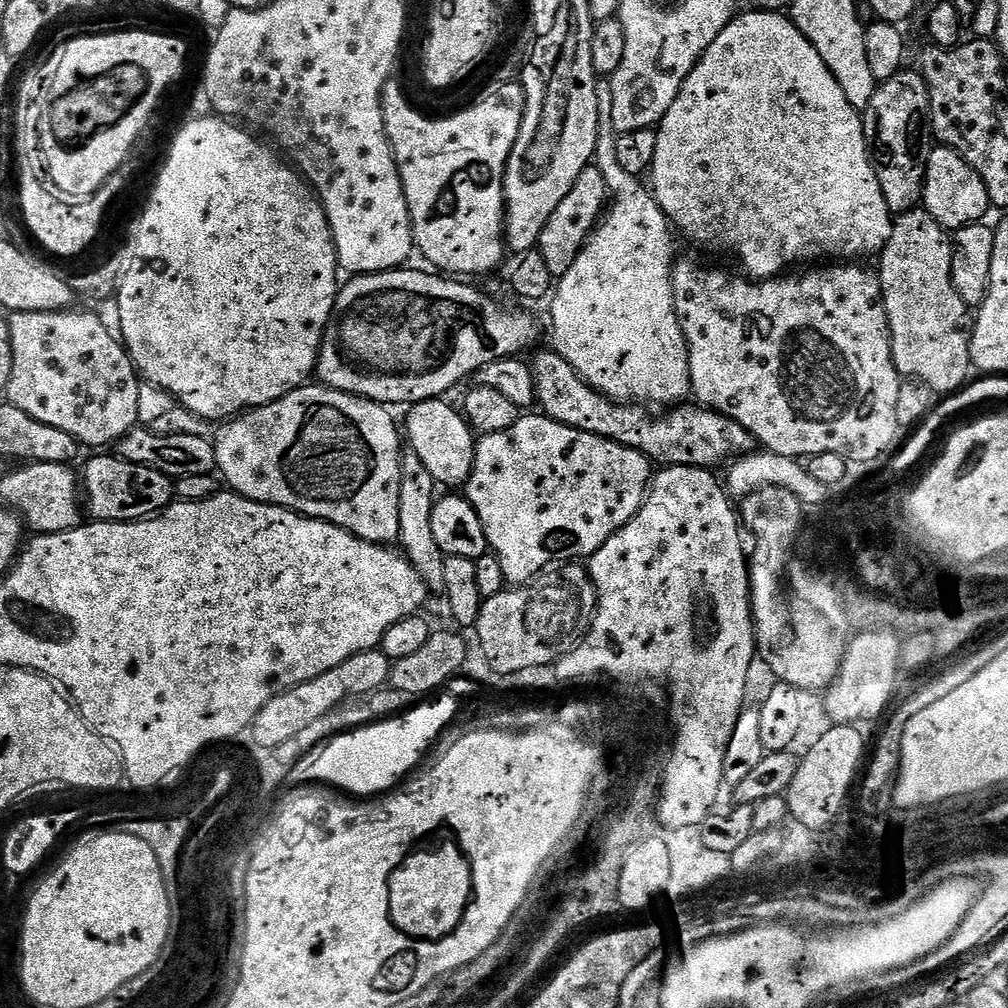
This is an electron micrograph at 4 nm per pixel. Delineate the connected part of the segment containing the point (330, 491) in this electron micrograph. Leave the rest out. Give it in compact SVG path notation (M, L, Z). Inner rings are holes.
M319 382L309 383L302 388L296 388L290 394L278 398L278 402L270 402L261 408L250 408L238 416L231 417L227 422L221 423L214 435L216 446L216 467L223 483L238 496L245 496L259 504L273 504L276 508L289 508L291 512L298 512L302 516L310 516L313 520L324 520L339 528L345 528L350 534L362 538L371 544L392 546L400 539L398 530L398 486L402 482L400 458L402 455L402 432L396 429L392 416L383 404L375 404L363 396L351 396L339 392Z

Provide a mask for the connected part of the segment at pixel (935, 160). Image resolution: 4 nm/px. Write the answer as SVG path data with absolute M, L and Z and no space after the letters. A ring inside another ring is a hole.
M936 146L929 151L926 162L926 178L924 179L924 211L928 212L942 225L943 228L955 230L967 224L979 224L990 212L986 182L952 148Z

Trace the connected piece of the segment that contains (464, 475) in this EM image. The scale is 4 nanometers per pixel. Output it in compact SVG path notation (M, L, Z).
M437 398L423 400L411 405L408 412L408 432L406 428L407 447L422 458L426 470L436 479L437 485L449 484L449 489L456 490L459 486L467 485L472 473L474 458L476 457L477 437L468 426L467 420L459 411L456 412L447 404L447 399Z

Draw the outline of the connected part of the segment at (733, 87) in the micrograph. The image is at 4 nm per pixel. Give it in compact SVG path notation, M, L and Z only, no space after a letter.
M759 10L747 11L748 12L744 13L741 11L739 15L728 23L726 30L722 30L722 34L718 34L718 38L714 38L714 42L710 42L710 46L704 51L702 58L694 66L694 70L690 70L690 74L682 82L682 86L678 90L678 98L674 98L674 106L670 106L670 110L666 110L666 114L660 120L656 128L658 146L654 149L654 162L650 169L650 177L652 176L652 180L650 179L650 191L652 195L655 196L658 206L664 211L664 215L668 217L671 227L675 229L677 233L679 233L678 231L685 232L685 234L700 248L709 248L712 252L733 252L733 254L744 263L745 270L743 269L743 271L757 282L779 277L785 270L791 269L788 268L791 264L796 264L799 260L820 262L823 261L820 260L823 256L836 256L832 258L860 258L856 256L873 255L872 257L875 257L877 254L884 251L886 242L890 242L894 216L893 213L889 212L886 206L886 198L882 198L882 186L878 186L878 178L874 174L872 157L868 150L868 143L864 137L864 121L861 113L854 106L850 106L846 94L842 94L842 86L838 86L838 78L834 78L834 74L830 74L826 62L822 62L822 57L818 55L818 50L814 50L814 46L804 37L802 30L798 30L798 26L793 24L787 15L778 12L761 12Z

